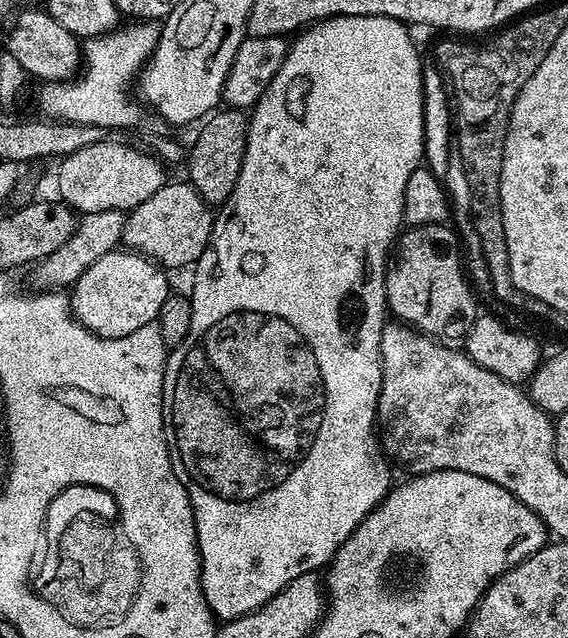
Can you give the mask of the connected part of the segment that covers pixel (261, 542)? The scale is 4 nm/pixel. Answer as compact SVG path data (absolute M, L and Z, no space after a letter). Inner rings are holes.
M331 16L327 20L321 20L317 24L302 29L290 41L285 62L281 62L281 70L277 70L277 74L267 83L267 89L263 91L261 98L255 103L255 107L250 109L245 154L241 162L241 174L237 174L237 186L233 186L233 194L229 194L229 198L214 213L209 242L205 246L201 258L195 261L193 265L195 285L189 289L191 305L193 306L193 326L189 326L189 334L176 348L170 349L167 357L165 378L163 379L163 434L167 438L171 465L181 482L181 486L185 486L189 507L193 510L195 533L199 543L199 585L203 588L203 597L209 606L212 617L219 622L236 620L239 616L256 612L262 604L269 603L282 588L290 586L301 574L306 572L318 573L324 566L330 565L331 559L335 557L336 550L354 534L355 527L385 499L393 487L393 481L391 481L392 465L377 439L376 432L379 395L383 381L383 359L379 347L381 346L381 334L389 320L387 306L389 253L404 227L403 199L405 198L405 186L409 182L409 174L413 174L413 170L421 167L425 160L423 154L423 60L407 32L410 32L408 25L401 20L394 20L388 16Z

